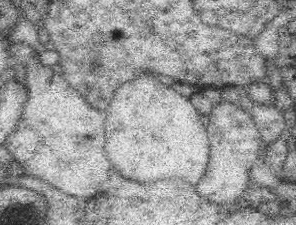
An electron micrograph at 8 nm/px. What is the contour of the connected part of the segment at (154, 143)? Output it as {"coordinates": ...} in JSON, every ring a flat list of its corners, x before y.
{"coordinates":[[139,77,114,92,106,113,105,152,121,176,135,182,157,182,165,178,183,178,193,187,203,178,210,161,210,140,205,119,189,101,189,96,168,88,155,78]]}

